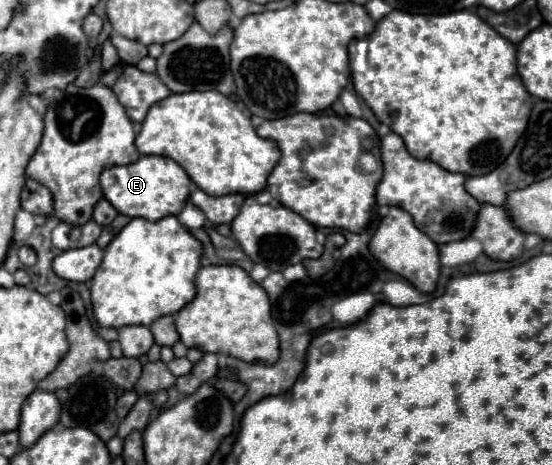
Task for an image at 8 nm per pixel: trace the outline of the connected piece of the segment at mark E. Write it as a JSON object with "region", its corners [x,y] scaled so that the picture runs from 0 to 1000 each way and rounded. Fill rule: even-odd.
{"region":[[[257,333],[246,351],[188,363],[181,376],[181,398],[188,424],[214,458],[232,467],[261,467],[268,475],[286,475],[301,462],[322,462],[348,406],[348,389],[337,368],[315,342],[286,333]]]}

